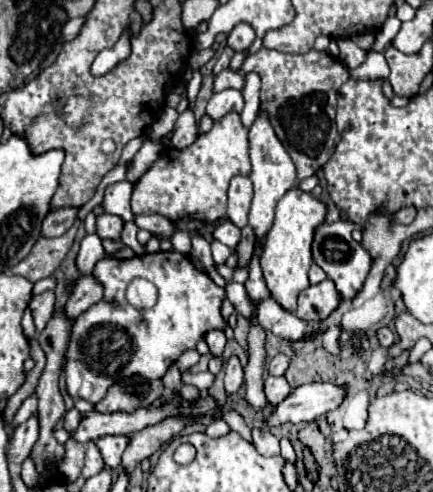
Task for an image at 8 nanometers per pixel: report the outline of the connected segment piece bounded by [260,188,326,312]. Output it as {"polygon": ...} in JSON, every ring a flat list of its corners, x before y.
{"polygon":[[298,188,288,190,278,206,276,206,276,216,274,216,274,224,268,230,268,240,264,244,262,256,260,256,260,266,264,272,264,280,266,286,270,290,270,296,284,306,284,310,294,312,296,310,296,298,298,294,308,288,308,268,312,264,312,254,310,254,310,244,312,244,312,236,318,224,322,224,326,218,326,206,306,194,300,192]]}

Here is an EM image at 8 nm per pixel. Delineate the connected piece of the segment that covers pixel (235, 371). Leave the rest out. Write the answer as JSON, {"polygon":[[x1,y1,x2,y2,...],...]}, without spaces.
{"polygon":[[232,356,226,362,224,372,226,372,226,376,224,376,224,388,226,388,226,394,232,396,232,394,236,394,240,390,242,382,244,382,244,370,242,370,242,366,240,366,236,356]]}

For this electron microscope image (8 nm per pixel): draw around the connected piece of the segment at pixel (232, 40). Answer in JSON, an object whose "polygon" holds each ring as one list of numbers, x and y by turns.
{"polygon":[[238,24,232,28,232,32,228,34,228,46,234,50,234,52,242,52,242,50,248,50,250,44,254,42,256,34,252,30,252,26,248,24]]}

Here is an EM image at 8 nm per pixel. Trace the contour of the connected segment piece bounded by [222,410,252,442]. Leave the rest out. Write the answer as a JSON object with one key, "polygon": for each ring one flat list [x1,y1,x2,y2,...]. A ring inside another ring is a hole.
{"polygon":[[230,410,230,412,226,412,226,414,222,416,222,420,226,420,226,422,230,424,230,428,232,428,232,430,236,430,236,432,240,434,240,438,244,438,246,442,252,442,252,434,250,434,250,428,244,424,244,420,242,420,242,416,240,416,238,412]]}

